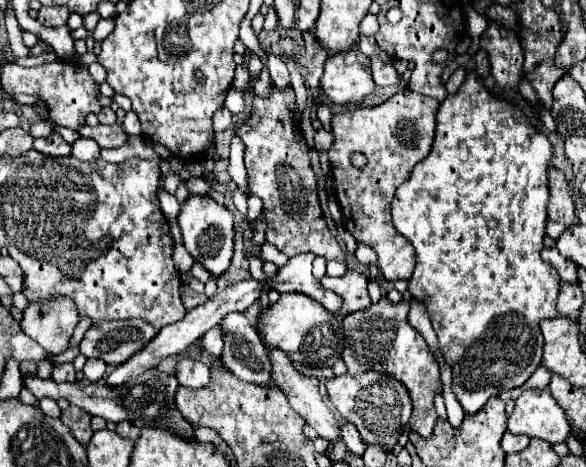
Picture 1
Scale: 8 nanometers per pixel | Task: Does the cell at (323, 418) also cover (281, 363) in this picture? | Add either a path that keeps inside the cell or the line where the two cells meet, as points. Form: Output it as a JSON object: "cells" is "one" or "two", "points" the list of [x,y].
{"cells":"one","points":[[302,390]]}

